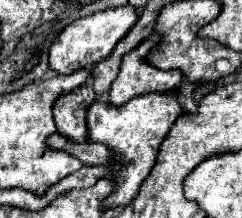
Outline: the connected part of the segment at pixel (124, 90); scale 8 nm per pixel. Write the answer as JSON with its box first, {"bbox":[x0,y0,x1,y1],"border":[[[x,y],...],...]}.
{"bbox":[109,36,183,106],"border":[[[149,36],[143,44],[139,44],[133,52],[123,56],[121,72],[111,84],[109,104],[121,106],[135,96],[149,92],[175,92],[183,80],[179,70],[159,70],[143,62],[147,52],[157,44],[157,36]]]}

